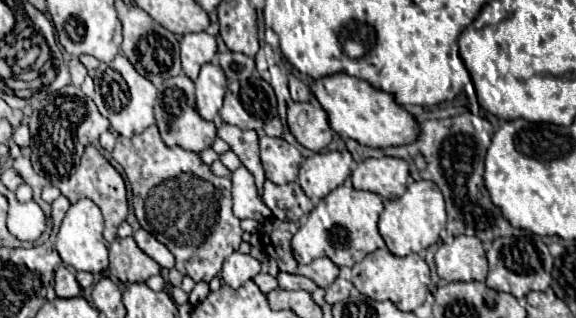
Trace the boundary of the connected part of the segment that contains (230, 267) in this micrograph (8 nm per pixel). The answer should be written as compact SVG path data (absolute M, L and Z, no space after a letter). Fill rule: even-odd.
M234 252L226 258L222 266L222 280L230 288L240 288L244 282L252 280L260 272L260 262L254 260L250 254Z

